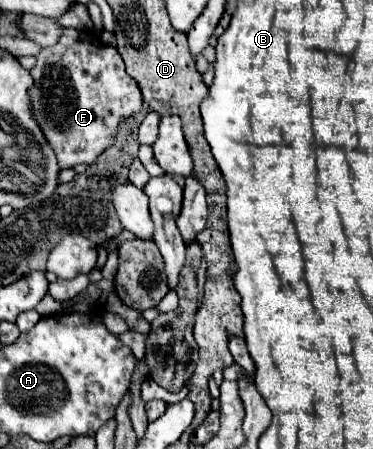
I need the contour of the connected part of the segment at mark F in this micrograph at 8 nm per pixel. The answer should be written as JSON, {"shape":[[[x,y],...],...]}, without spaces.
{"shape":[[[62,29],[62,35],[56,45],[44,47],[36,55],[36,65],[30,69],[34,85],[30,87],[28,99],[32,107],[32,115],[40,125],[48,145],[54,149],[60,169],[70,169],[78,163],[92,163],[98,151],[106,149],[116,135],[116,127],[122,119],[138,113],[142,109],[142,95],[132,77],[124,71],[124,61],[116,47],[110,47],[100,41],[100,37],[92,31],[80,29]]]}

